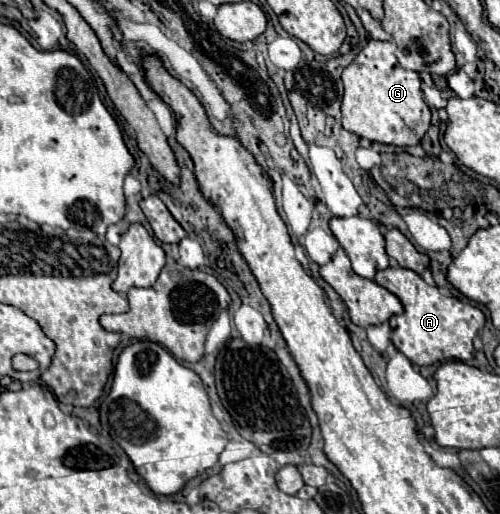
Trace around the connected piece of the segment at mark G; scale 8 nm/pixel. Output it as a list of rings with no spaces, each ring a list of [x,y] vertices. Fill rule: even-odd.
[[[369,40],[357,58],[343,70],[343,128],[371,142],[391,146],[417,146],[429,130],[431,110],[423,100],[417,72],[399,66],[395,42]]]

